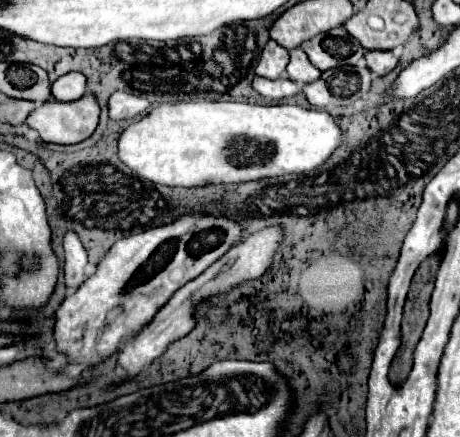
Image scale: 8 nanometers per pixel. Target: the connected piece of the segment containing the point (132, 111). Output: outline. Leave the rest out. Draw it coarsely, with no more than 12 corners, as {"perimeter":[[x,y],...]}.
{"perimeter":[[113,92],[109,118],[131,120],[147,114],[151,104],[143,96]]}

